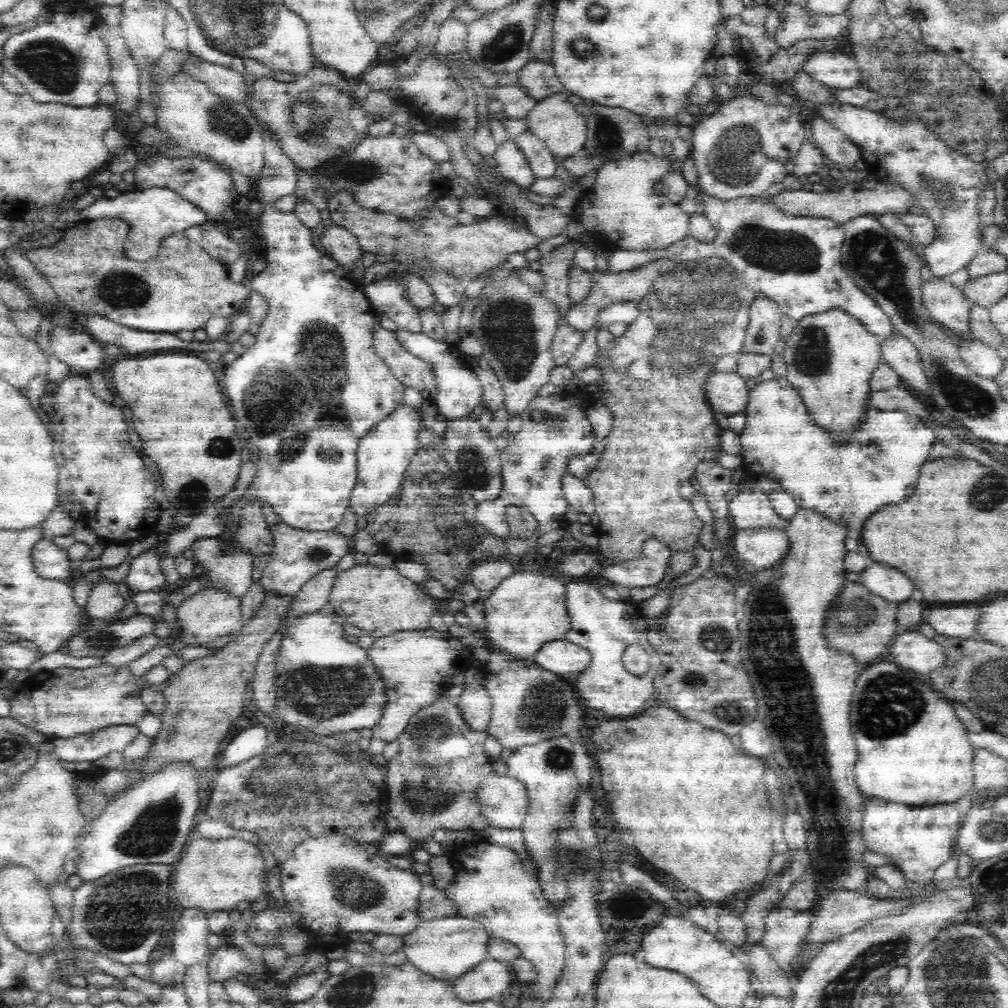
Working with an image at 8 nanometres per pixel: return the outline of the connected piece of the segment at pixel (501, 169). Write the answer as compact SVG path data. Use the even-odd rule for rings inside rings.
M512 140L498 146L493 158L496 161L496 172L500 173L504 179L524 189L528 189L535 182L536 179L526 157Z

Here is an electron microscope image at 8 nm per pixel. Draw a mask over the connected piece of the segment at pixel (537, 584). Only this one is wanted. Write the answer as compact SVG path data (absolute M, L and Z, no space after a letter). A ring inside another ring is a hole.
M524 568L524 571L514 571L510 578L502 581L502 584L494 592L484 596L480 607L484 610L483 628L488 630L488 642L494 644L494 649L514 659L532 662L544 645L565 638L570 630L571 619L566 609L566 584L567 579L557 572L537 572Z

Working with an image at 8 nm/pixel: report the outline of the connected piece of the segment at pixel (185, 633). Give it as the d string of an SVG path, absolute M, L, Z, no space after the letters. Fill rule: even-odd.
M213 587L200 590L184 599L177 612L179 632L175 636L186 646L203 647L217 638L238 634L241 630L241 600Z

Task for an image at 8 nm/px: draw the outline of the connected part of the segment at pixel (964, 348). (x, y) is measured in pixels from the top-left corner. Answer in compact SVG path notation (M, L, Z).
M960 341L958 350L968 368L981 378L994 380L1003 369L1005 358L1000 351L982 341Z

